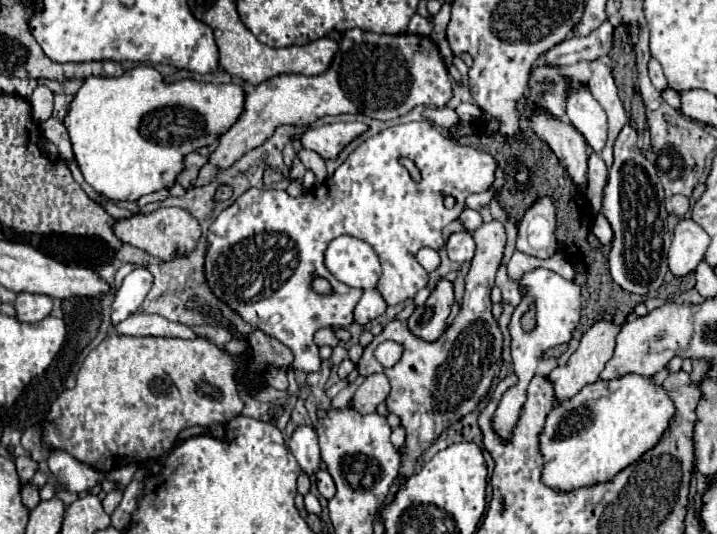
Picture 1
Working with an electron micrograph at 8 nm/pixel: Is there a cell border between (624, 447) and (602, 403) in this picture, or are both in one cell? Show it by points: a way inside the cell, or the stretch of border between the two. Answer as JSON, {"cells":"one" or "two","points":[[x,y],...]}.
{"cells":"one","points":[[609,427]]}

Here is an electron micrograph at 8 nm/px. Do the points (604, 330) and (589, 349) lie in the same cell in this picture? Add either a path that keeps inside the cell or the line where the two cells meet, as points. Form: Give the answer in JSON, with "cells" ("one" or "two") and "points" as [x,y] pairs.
{"cells":"one","points":[[594,334]]}

